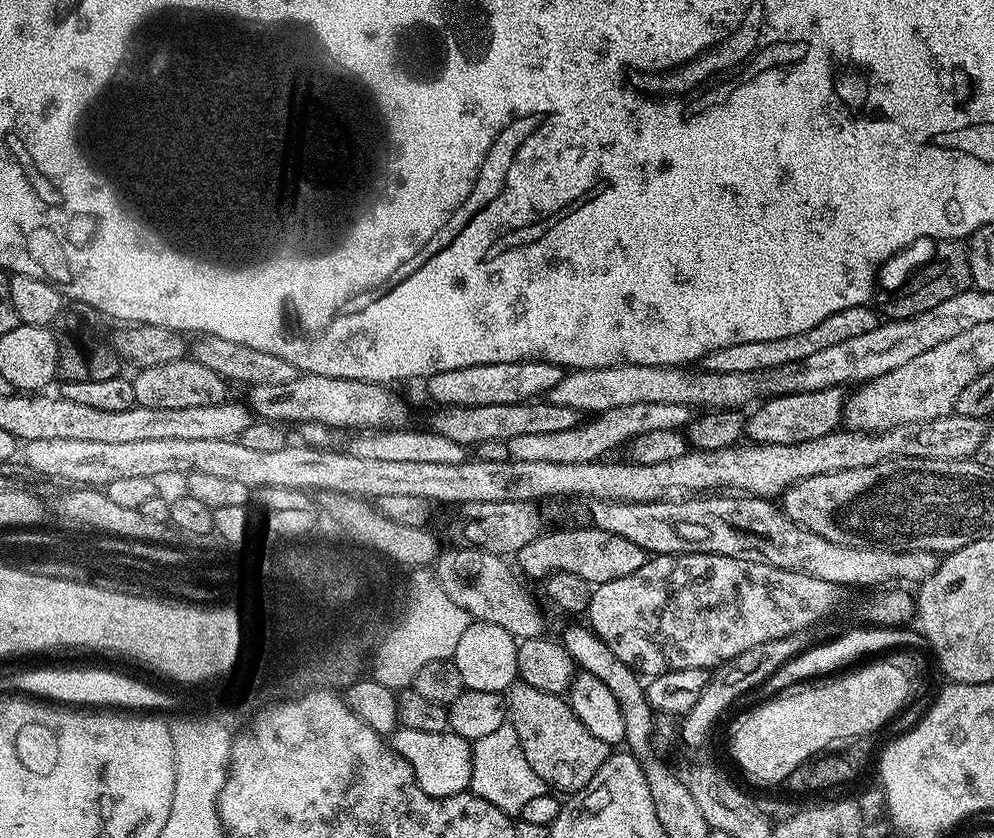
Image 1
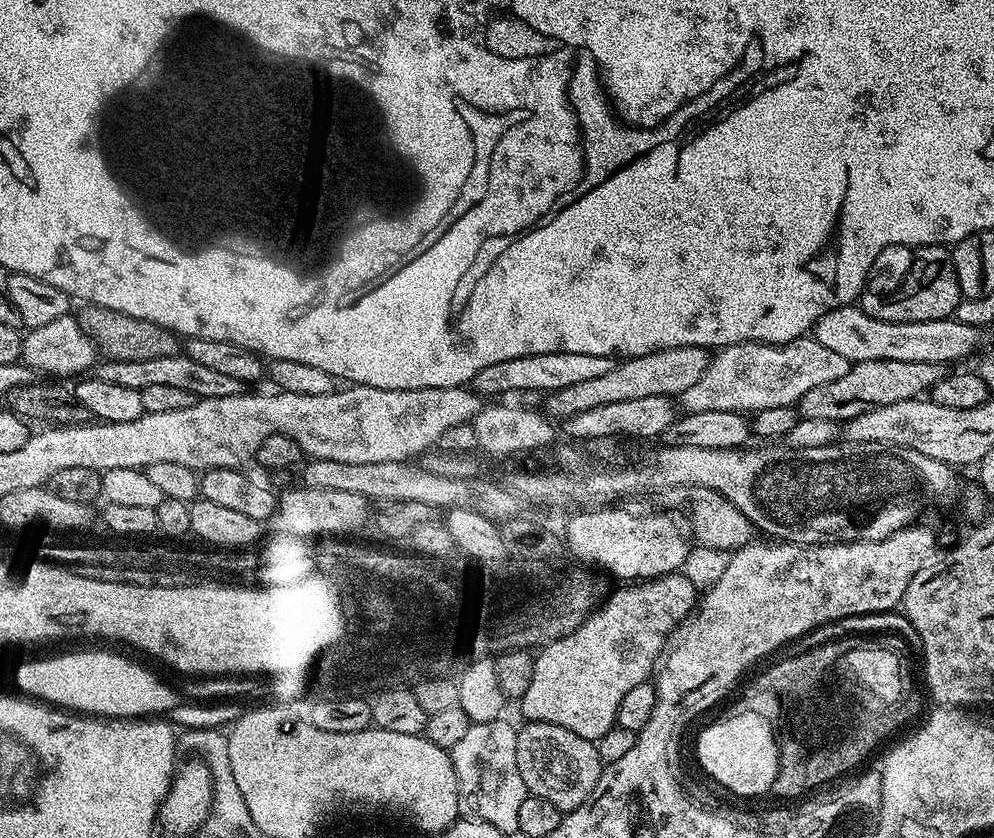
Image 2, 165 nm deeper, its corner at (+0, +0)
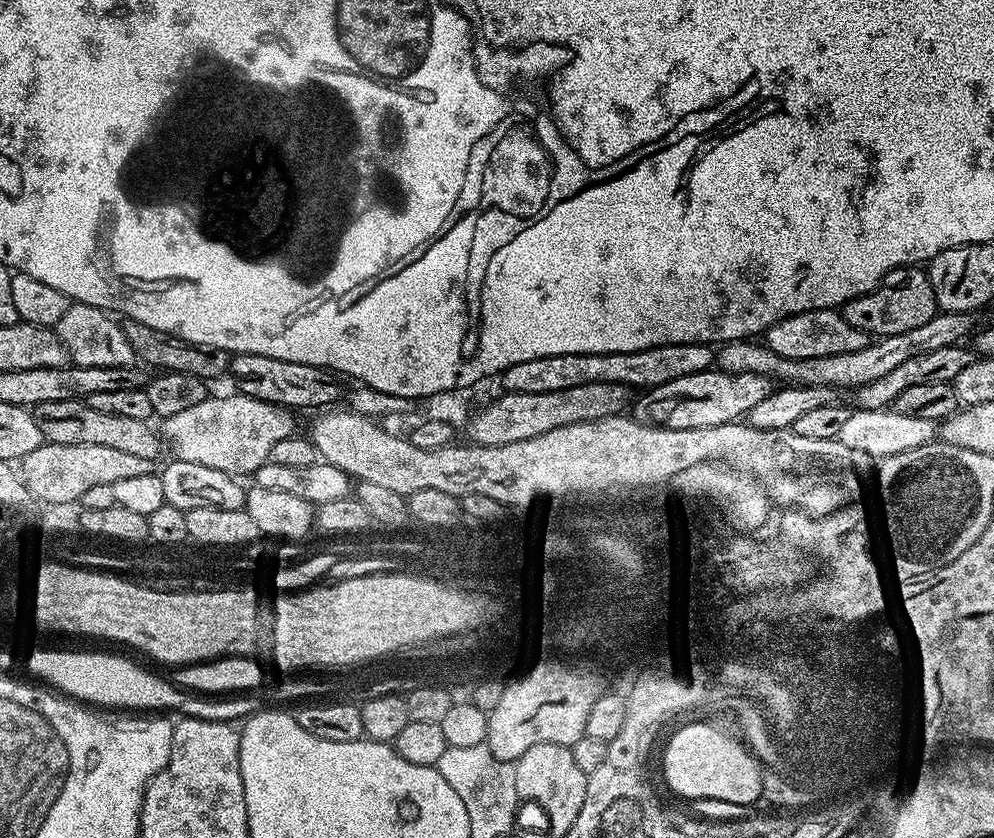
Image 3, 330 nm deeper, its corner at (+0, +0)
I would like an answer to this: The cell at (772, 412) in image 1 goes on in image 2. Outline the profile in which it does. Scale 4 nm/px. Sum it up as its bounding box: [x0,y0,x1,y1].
[798,362,945,424]

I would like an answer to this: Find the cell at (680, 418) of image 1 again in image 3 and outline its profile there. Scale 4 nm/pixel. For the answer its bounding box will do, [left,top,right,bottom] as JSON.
[714,311,977,390]

